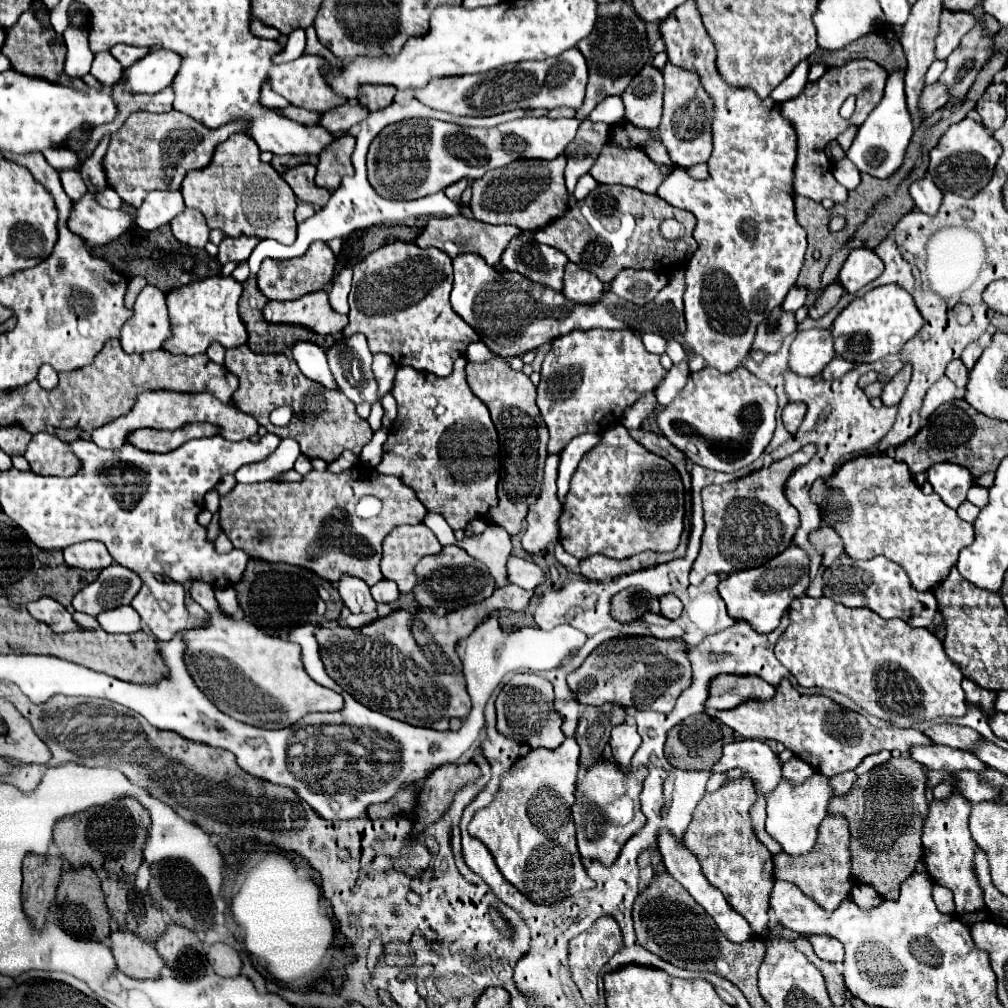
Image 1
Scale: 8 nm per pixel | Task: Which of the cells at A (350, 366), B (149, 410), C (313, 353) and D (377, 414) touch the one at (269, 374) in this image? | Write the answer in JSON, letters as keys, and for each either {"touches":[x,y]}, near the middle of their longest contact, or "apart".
{"A":{"touches":[347,397]},"B":{"touches":[246,412]},"C":{"touches":[309,378]},"D":{"touches":[369,426]}}

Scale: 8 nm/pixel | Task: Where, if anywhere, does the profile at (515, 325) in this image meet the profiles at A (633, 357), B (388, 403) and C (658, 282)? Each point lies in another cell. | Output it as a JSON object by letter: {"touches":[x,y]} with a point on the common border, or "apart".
{"A":{"touches":[597,327]},"B":"apart","C":{"touches":[636,304]}}

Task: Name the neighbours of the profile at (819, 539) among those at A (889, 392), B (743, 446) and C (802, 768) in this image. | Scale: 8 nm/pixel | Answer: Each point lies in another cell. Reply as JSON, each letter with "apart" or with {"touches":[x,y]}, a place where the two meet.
{"A":"apart","B":"apart","C":"apart"}

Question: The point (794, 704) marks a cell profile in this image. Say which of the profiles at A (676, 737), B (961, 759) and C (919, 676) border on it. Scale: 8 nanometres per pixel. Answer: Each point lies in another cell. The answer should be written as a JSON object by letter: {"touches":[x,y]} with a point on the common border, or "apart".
{"A":{"touches":[724,724]},"B":{"touches":[917,744]},"C":{"touches":[902,728]}}

